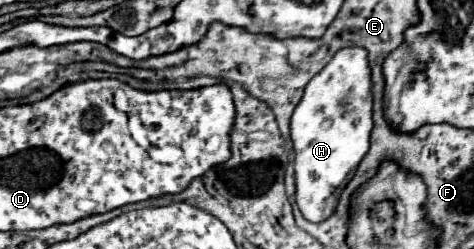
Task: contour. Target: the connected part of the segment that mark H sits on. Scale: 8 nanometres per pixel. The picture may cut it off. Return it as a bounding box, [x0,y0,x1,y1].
[291,46,373,220]

